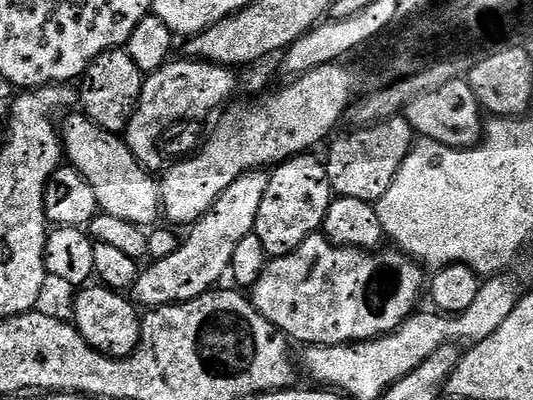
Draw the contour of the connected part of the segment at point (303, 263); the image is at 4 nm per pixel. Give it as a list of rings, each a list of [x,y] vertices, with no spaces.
[[[315,234],[309,236],[305,242],[298,247],[295,252],[287,256],[275,256],[267,263],[265,270],[260,274],[260,278],[254,283],[252,289],[252,299],[254,304],[278,327],[279,332],[283,332],[291,341],[299,340],[302,346],[325,346],[327,344],[353,344],[360,340],[376,340],[379,336],[385,336],[387,332],[394,331],[396,322],[401,322],[411,315],[419,307],[418,299],[424,296],[424,280],[422,284],[423,265],[419,264],[413,256],[406,255],[401,250],[394,252],[382,252],[383,250],[367,250],[365,248],[343,248],[340,244],[334,244],[325,234]]]

